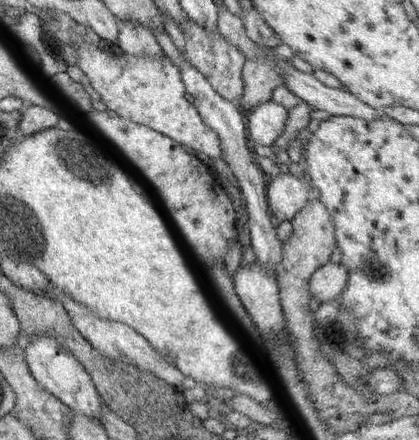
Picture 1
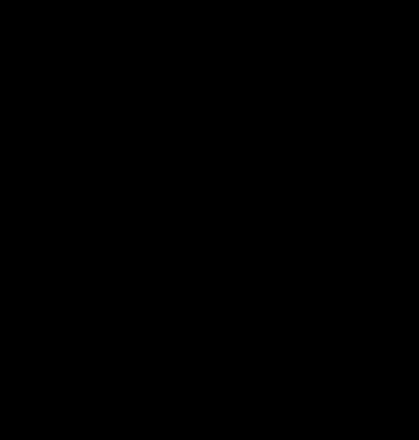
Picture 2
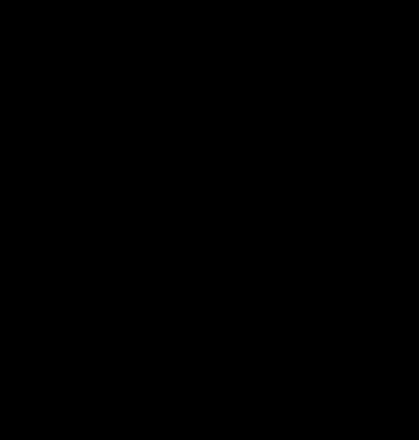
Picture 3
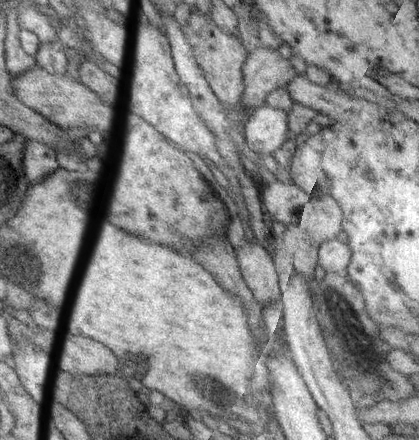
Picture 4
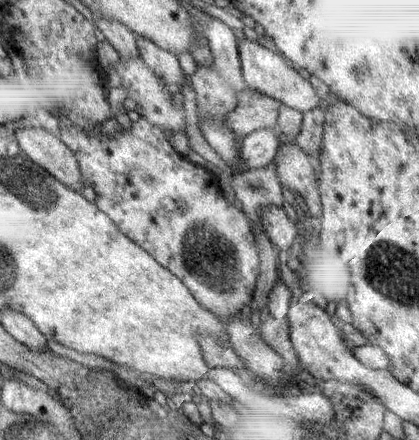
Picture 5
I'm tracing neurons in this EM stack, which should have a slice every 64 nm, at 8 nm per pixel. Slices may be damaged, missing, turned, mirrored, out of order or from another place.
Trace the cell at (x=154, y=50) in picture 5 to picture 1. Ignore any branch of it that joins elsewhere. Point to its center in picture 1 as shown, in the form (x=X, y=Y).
(x=135, y=40)

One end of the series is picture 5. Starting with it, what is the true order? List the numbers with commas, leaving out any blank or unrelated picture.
5, 1, 4

